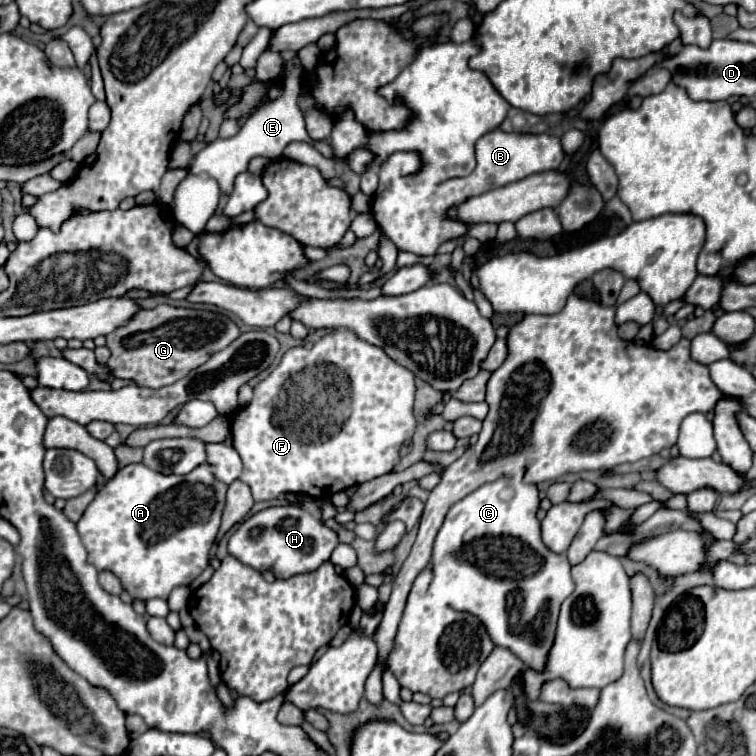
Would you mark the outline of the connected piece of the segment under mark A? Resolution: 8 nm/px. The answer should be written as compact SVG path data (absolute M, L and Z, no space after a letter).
M144 463L120 467L116 475L96 493L94 501L86 507L84 515L76 523L78 535L88 551L86 561L98 571L114 573L122 581L124 591L128 591L134 599L168 599L172 589L190 585L206 569L206 557L216 543L220 519L226 507L226 491L228 485L214 475L214 465L210 463L198 465L184 477L176 477L174 473L156 473Z

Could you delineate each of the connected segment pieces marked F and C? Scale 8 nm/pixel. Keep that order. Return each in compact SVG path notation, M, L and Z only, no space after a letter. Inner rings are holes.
M338 329L324 335L312 347L294 347L284 353L268 379L254 389L252 403L232 415L234 449L244 463L240 479L250 485L254 501L268 501L284 493L308 493L314 499L322 499L324 495L334 495L386 475L400 461L404 441L414 435L414 393L414 375L402 365L396 365L384 349L368 345L352 331ZM286 383L290 385L290 393L282 393Z
M520 475L484 483L482 487L454 503L434 541L434 579L428 589L428 595L434 601L476 615L486 625L494 645L510 649L530 669L544 667L548 649L554 639L560 605L574 589L568 557L564 557L564 553L552 553L540 539L540 521L536 519L538 505L540 497L536 485L524 483Z

